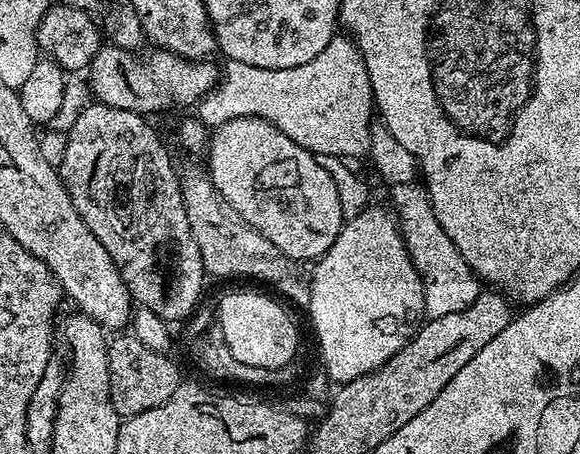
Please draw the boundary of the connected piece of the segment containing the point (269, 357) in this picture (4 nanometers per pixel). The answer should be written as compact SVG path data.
M233 291L225 295L218 305L219 324L231 349L231 355L246 365L265 369L287 366L297 355L297 327L293 319L269 295L257 291Z

